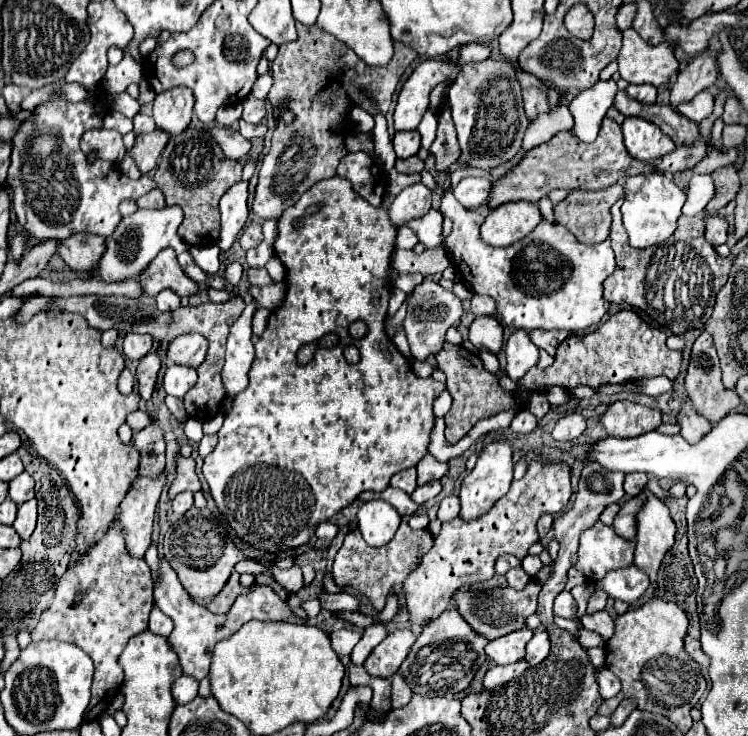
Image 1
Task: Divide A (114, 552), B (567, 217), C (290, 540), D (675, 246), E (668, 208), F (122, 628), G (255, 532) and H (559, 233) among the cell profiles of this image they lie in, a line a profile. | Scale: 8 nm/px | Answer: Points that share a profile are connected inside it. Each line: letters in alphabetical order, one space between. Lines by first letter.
A F
B
C G
D
E
H

